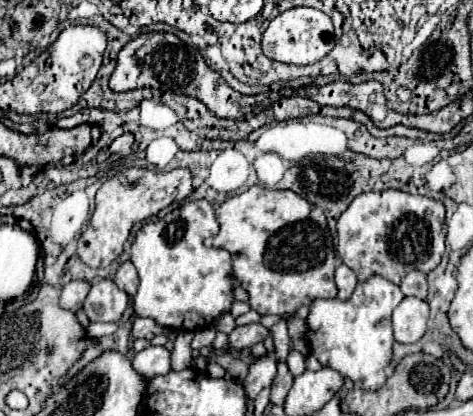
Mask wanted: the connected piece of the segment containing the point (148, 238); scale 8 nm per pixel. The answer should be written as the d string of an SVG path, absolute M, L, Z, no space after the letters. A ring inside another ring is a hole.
M190 200L184 206L172 210L158 222L144 224L132 242L132 264L138 270L140 286L134 296L134 312L144 318L156 320L164 328L172 330L202 330L212 326L216 318L230 310L234 302L234 286L232 286L232 258L230 252L208 248L204 244L206 238L216 236L220 230L216 220L216 210L208 200Z

